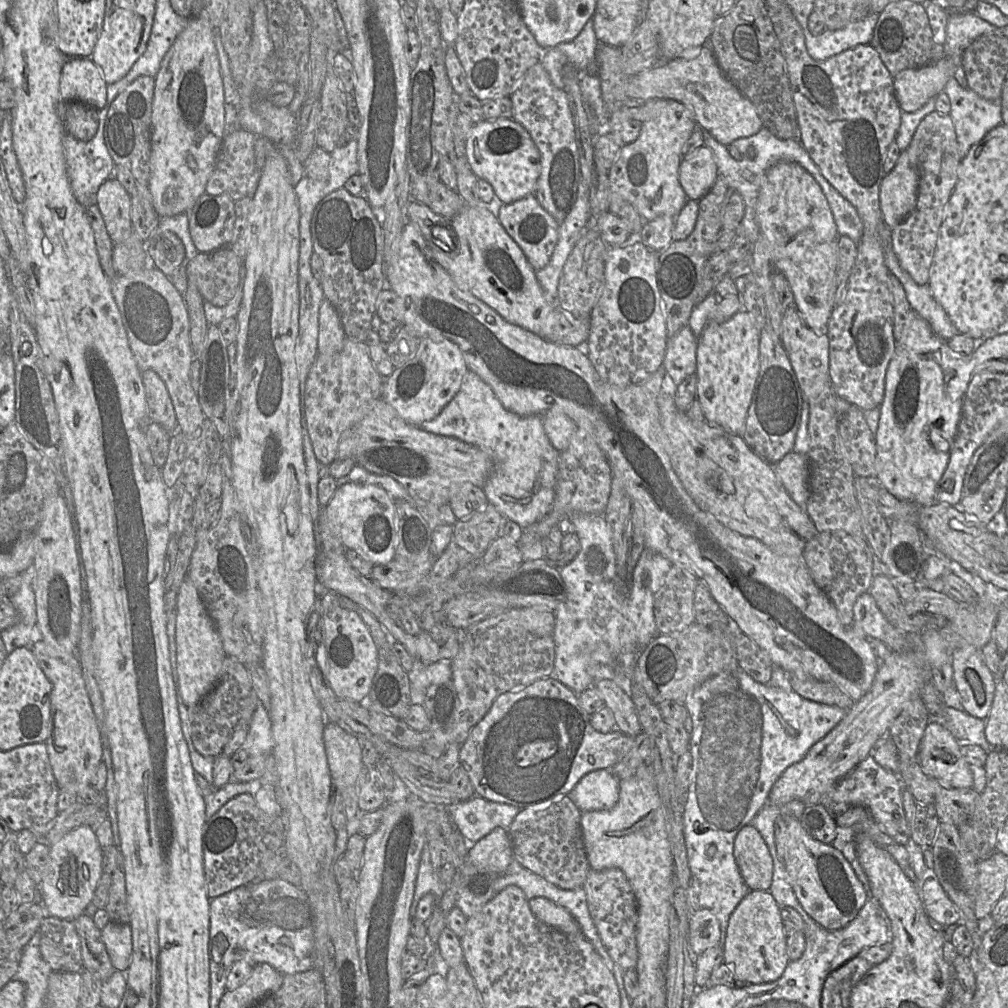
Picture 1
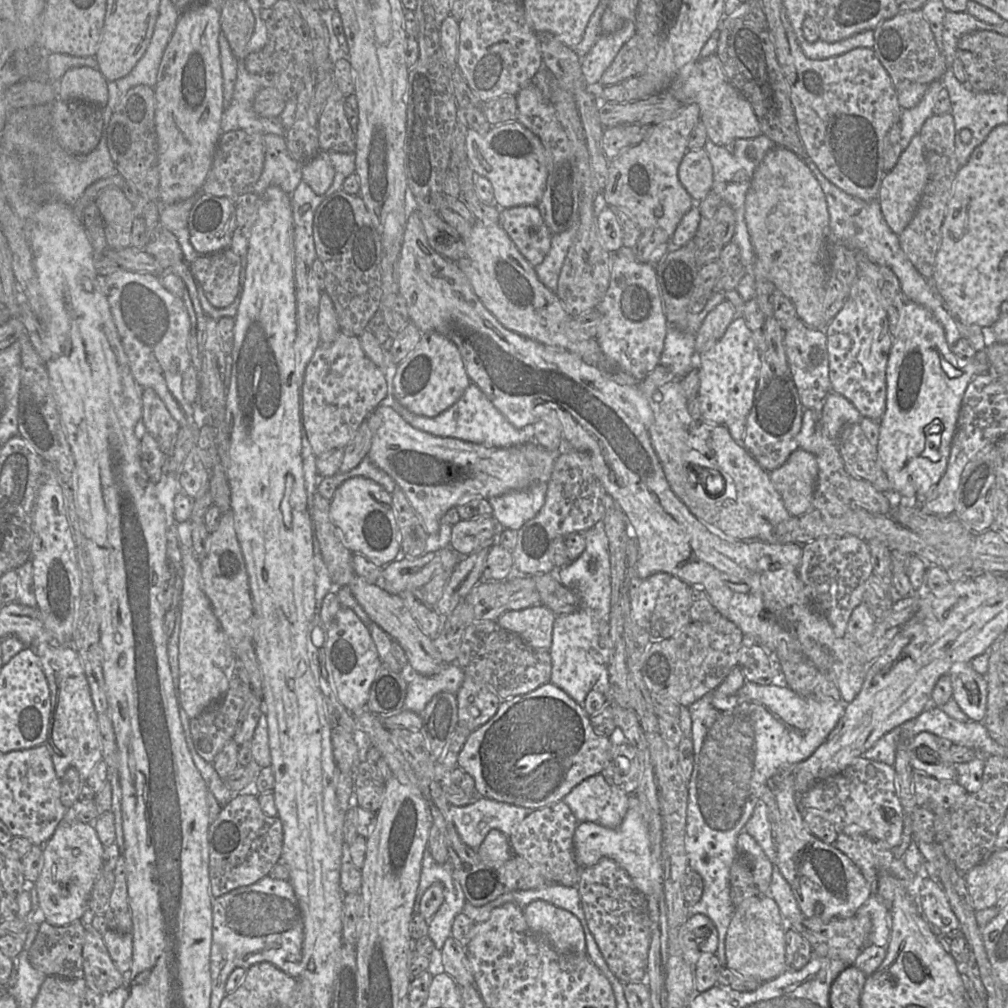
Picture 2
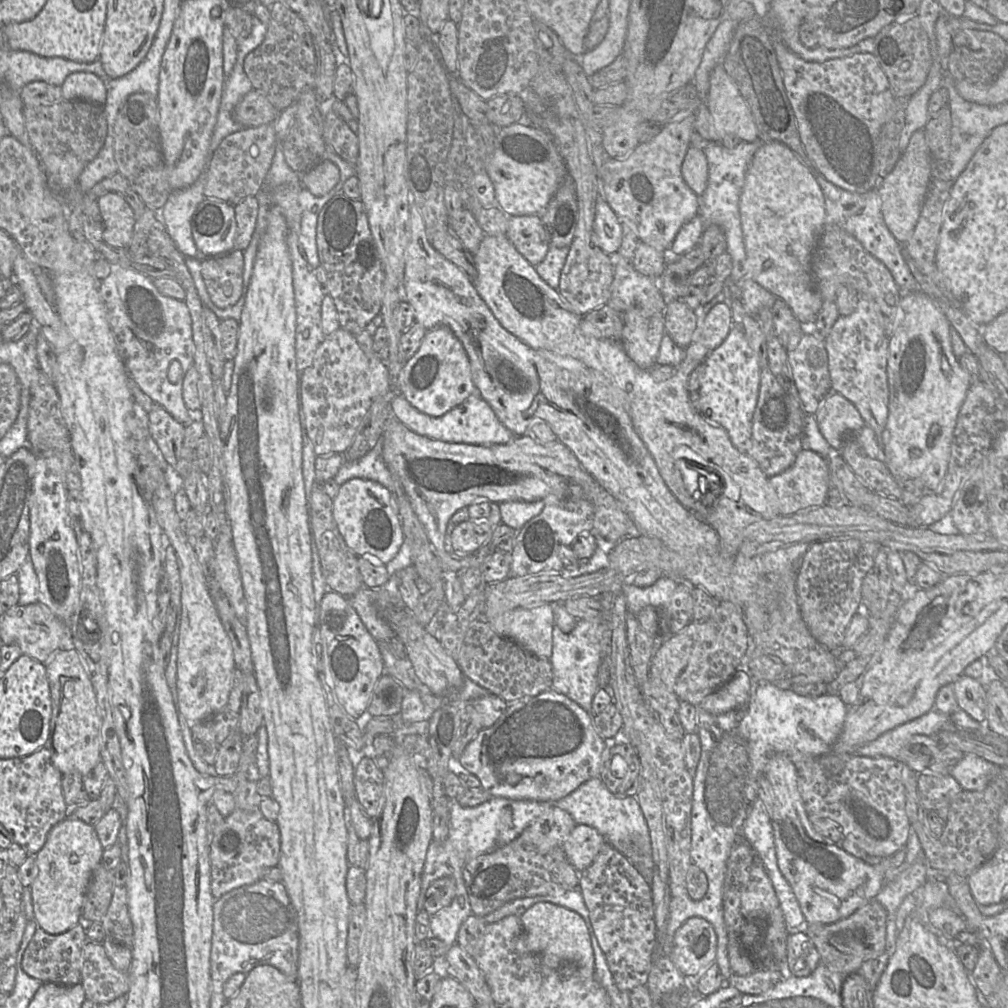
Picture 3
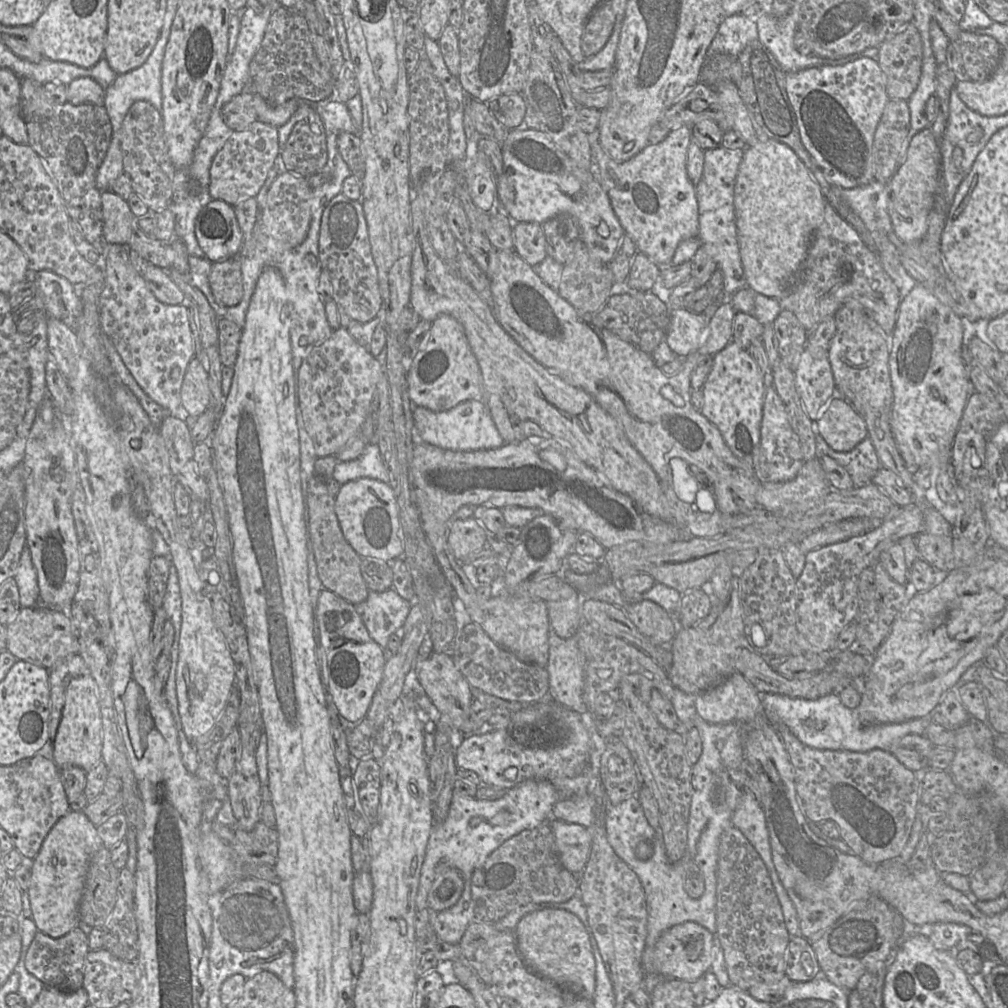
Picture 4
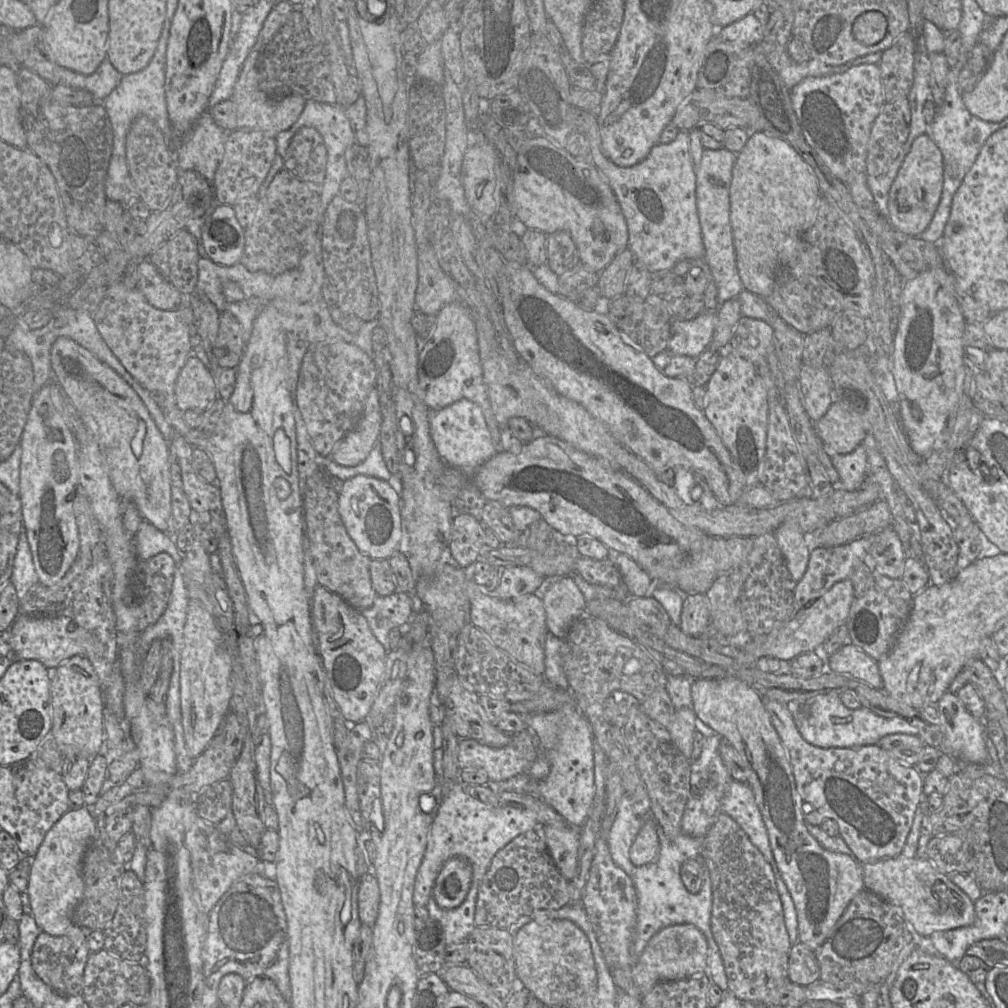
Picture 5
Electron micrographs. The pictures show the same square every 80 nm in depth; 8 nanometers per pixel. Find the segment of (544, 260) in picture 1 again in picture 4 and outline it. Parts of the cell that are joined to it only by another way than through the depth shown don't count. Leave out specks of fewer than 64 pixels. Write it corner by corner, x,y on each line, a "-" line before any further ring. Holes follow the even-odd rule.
518,222
512,227
514,251
531,267
547,256
546,239
542,224

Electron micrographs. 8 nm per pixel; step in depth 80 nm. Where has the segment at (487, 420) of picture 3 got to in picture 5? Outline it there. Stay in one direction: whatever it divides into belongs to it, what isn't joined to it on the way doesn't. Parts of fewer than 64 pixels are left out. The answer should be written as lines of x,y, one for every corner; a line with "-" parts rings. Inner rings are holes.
466,398
441,409
430,409
429,427
440,457
447,466
460,470
470,480
475,471
496,453
482,409

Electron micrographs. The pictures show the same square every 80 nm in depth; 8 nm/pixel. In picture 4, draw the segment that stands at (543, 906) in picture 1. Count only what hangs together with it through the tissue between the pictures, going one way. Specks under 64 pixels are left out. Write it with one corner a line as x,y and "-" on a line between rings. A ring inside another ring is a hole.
560,908
533,911
521,918
514,935
518,952
529,970
554,984
571,989
583,998
593,1000
596,985
595,959
585,926
575,914

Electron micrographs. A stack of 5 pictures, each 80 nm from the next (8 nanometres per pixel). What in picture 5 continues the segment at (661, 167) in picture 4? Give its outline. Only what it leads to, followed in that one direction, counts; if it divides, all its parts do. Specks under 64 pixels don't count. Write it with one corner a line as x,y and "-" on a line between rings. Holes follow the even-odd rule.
594,122
585,135
590,146
594,164
611,187
625,217
628,229
628,243
635,262
641,263
652,274
671,270
681,260
693,260
705,256
701,226
696,200
696,169
690,153
689,131
680,130
674,141
656,144
639,163
631,167
616,165
604,150
598,122

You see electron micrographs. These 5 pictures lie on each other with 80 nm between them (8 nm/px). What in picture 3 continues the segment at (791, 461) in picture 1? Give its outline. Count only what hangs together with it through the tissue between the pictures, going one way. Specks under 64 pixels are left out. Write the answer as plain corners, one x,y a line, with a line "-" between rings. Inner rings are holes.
802,448
791,467
769,478
769,485
776,494
779,514
782,516
820,507
826,501
831,486
827,459
809,449

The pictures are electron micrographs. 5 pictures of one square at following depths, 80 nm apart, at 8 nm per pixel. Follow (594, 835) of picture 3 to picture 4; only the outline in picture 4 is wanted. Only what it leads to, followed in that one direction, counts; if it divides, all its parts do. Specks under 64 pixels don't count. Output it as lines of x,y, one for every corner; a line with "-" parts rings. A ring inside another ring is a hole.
554,818
551,820
551,829
563,866
579,876
590,856
592,844
590,829

